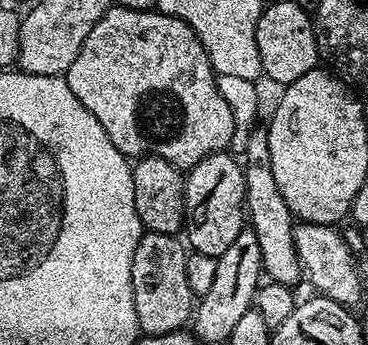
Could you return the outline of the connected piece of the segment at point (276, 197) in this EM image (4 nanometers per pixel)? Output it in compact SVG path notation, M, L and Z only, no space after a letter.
M255 126L249 134L249 142L241 145L241 151L243 151L243 156L241 155L243 177L247 183L245 212L249 217L249 226L257 234L257 242L261 242L261 258L266 279L292 286L298 285L298 280L302 281L305 273L299 264L295 249L297 220L282 198L280 187L277 186L276 179L273 178L267 128Z

